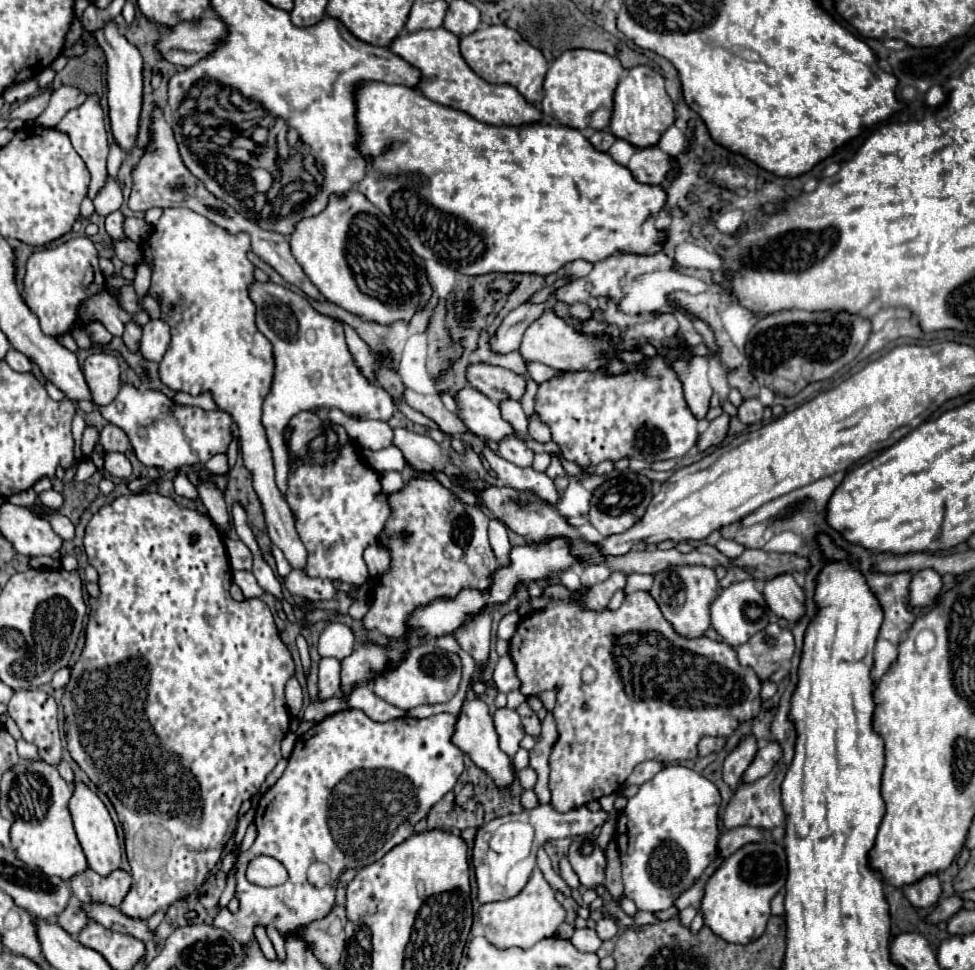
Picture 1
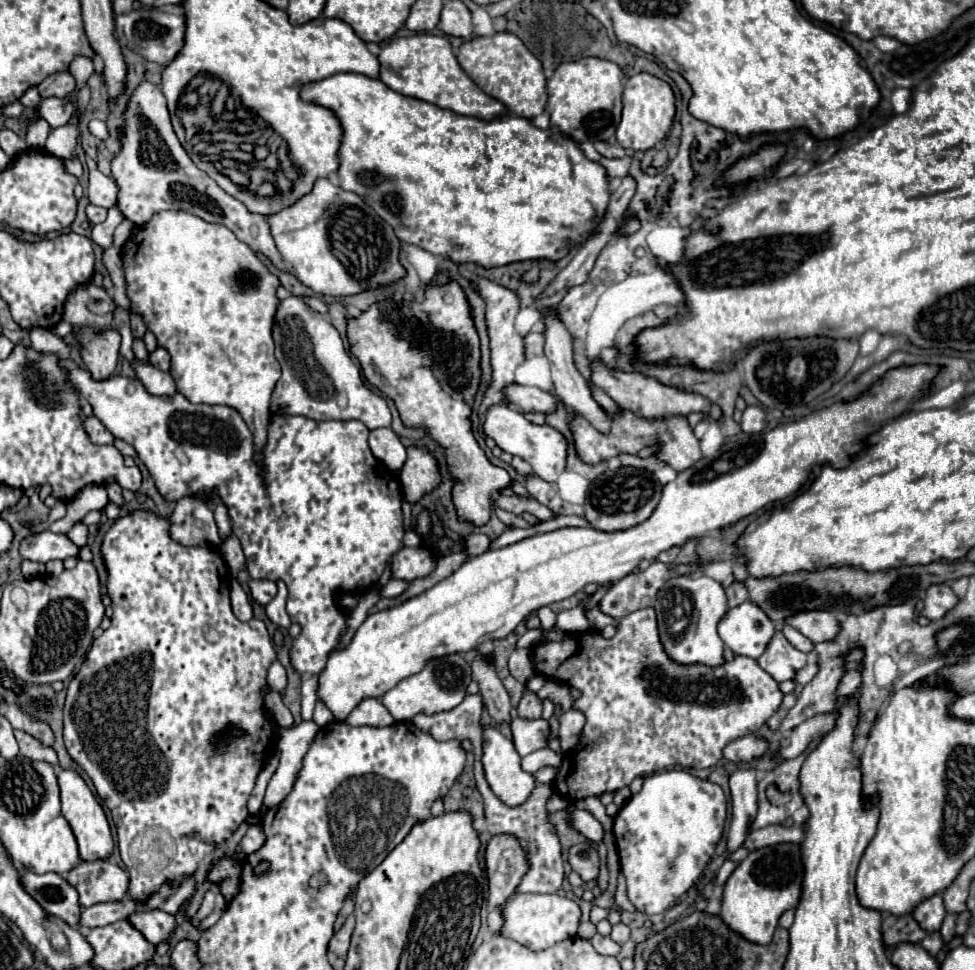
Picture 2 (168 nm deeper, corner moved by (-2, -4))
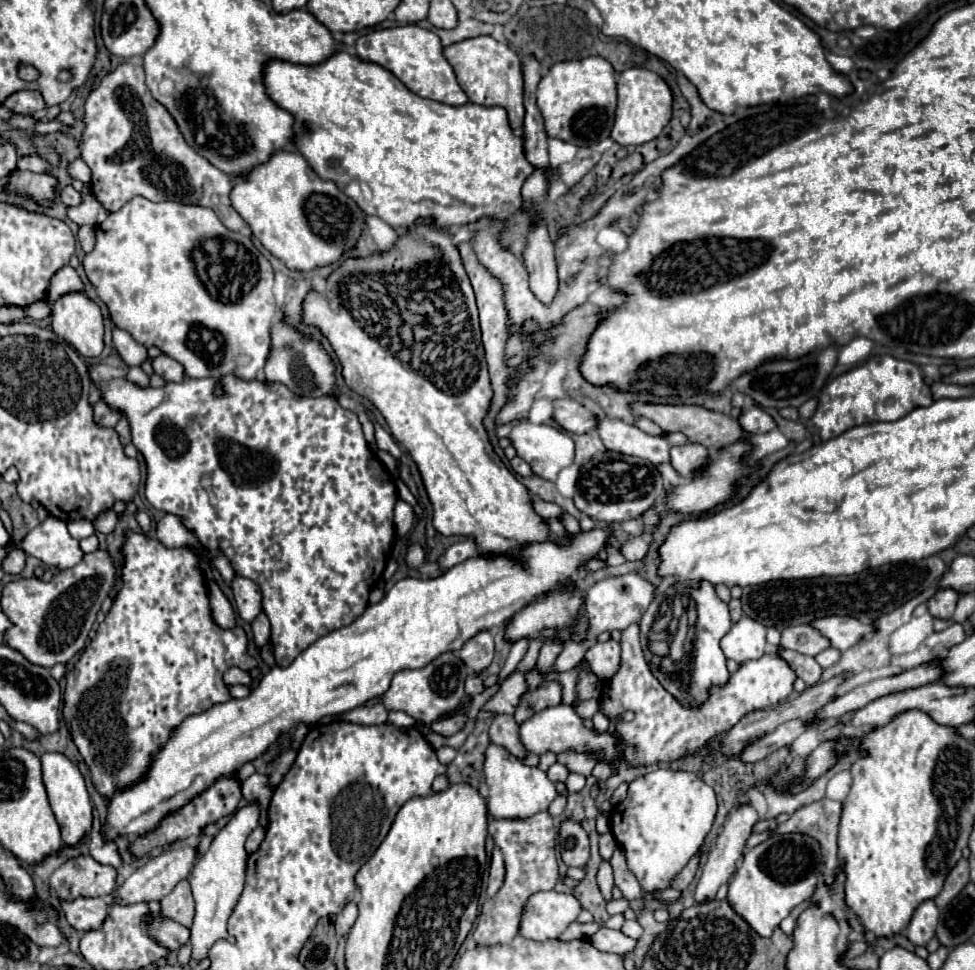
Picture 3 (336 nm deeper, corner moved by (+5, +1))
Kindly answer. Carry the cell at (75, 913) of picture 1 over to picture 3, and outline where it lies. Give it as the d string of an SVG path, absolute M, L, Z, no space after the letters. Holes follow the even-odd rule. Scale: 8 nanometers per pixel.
M177 845L171 847L167 851L163 851L157 857L151 857L145 865L141 865L139 869L135 869L135 873L125 879L119 887L117 887L117 895L115 895L115 903L147 903L147 901L161 901L165 895L169 895L175 885L183 879L189 877L193 865L197 861L197 851L191 845Z

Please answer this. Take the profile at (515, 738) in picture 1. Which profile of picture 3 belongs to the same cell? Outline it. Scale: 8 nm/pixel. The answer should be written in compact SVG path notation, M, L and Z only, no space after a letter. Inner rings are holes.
M559 705L559 707L543 709L539 715L533 715L527 723L523 723L519 727L519 733L521 733L521 741L525 749L535 755L543 755L545 751L553 751L553 753L575 751L575 753L589 753L595 761L607 761L611 765L615 761L623 761L625 751L629 747L619 735L613 735L609 731L587 729L583 725L583 719L575 713L573 705Z

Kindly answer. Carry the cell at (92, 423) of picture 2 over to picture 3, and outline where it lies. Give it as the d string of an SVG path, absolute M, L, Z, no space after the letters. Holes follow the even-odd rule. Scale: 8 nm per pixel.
M99 401L95 405L95 421L103 427L115 427L117 421L123 417L123 413L119 411L113 411L105 401Z

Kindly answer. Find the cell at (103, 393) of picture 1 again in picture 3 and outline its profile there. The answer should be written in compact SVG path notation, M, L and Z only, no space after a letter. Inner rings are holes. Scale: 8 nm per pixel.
M65 293L51 305L53 331L69 341L79 355L99 357L103 351L103 315L99 305L85 293Z

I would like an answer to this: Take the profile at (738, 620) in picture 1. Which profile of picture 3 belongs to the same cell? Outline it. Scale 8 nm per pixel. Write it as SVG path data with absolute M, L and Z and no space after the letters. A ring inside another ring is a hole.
M741 617L741 621L735 623L731 631L721 639L721 649L725 657L733 659L735 663L759 659L767 651L765 627L753 619Z

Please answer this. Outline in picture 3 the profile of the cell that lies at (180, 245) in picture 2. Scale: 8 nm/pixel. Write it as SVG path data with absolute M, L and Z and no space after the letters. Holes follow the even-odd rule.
M133 197L95 227L95 247L83 257L83 267L99 299L107 305L115 327L131 333L137 343L145 347L155 345L177 359L185 367L187 377L237 375L251 381L257 379L265 367L271 345L271 323L275 317L273 267L255 249L249 237L229 231L209 207L175 201L153 203L145 197ZM205 239L219 239L227 247L227 271L225 275L213 277L215 281L207 273L195 273L195 265L189 257L191 249Z

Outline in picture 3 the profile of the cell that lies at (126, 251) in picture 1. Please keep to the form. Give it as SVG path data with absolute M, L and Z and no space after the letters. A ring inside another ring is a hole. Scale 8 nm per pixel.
M83 193L81 203L77 207L67 207L67 215L77 225L93 225L95 227L97 223L103 223L103 219L107 219L109 213L103 209L103 205L93 195Z

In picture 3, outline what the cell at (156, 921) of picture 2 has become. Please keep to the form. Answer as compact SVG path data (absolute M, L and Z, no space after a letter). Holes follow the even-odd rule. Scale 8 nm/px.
M149 901L149 911L155 911L155 915L159 915L159 931L155 931L155 923L147 925L147 933L163 947L167 947L169 951L179 951L183 945L189 943L189 929L179 925L173 919L167 919L161 915L161 907L157 901Z

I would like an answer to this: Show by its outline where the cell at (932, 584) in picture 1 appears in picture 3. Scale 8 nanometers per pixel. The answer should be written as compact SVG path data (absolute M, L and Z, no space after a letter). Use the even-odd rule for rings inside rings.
M943 589L943 591L937 591L931 599L929 599L929 613L937 619L951 619L953 617L953 611L957 607L957 599L959 599L959 593L955 589Z

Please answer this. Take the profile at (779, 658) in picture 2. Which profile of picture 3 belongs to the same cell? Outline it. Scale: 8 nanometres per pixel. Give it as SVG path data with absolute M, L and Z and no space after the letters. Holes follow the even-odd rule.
M783 649L783 657L787 659L787 663L791 663L791 667L795 667L797 675L807 683L807 687L819 683L823 667L813 657L799 655L797 651L787 651L787 649Z

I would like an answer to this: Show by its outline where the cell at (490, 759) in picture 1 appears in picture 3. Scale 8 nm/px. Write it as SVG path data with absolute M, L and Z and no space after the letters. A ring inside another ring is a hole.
M497 745L487 747L485 755L485 779L489 785L489 815L493 819L527 819L541 811L547 811L555 799L555 783L539 767L529 767L515 759L509 751Z

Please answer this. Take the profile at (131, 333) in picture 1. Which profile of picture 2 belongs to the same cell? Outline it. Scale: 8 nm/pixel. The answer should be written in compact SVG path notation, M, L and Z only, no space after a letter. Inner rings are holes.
M138 358L132 360L132 368L138 376L138 380L144 384L144 388L154 394L154 396L174 396L176 394L176 386L174 380L168 372L162 372L158 368L154 368L148 362L142 362Z

